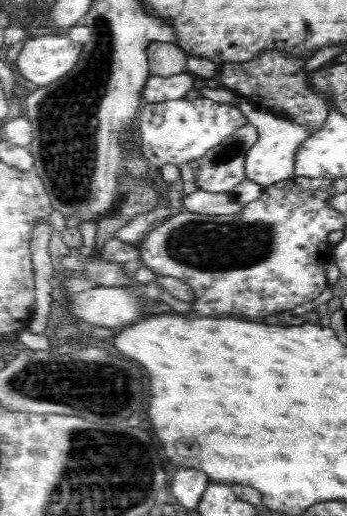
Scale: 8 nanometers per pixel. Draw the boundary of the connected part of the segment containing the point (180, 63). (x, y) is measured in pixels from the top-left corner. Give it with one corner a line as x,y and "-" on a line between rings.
152,43
147,47
146,58
151,75
172,77
188,71
188,57
173,43

